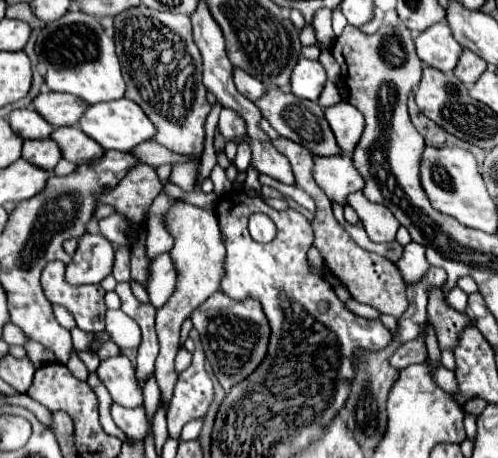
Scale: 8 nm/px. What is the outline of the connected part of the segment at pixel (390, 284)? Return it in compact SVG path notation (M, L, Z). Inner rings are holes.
M277 138L273 142L273 146L285 154L295 170L295 184L299 188L303 188L309 196L313 196L317 210L315 210L315 220L311 222L313 232L315 232L315 240L313 246L321 252L325 266L331 270L331 274L335 278L341 280L341 284L349 290L351 298L361 302L361 304L369 304L373 308L377 308L383 314L391 314L395 318L399 318L399 314L403 314L407 310L407 296L405 296L405 282L399 276L399 270L393 262L389 262L387 258L375 254L375 252L367 252L361 246L357 246L353 242L353 238L347 234L347 230L335 220L333 212L331 212L331 201L327 198L323 190L315 184L313 174L311 174L311 154L301 148L299 144L285 140L285 138Z

